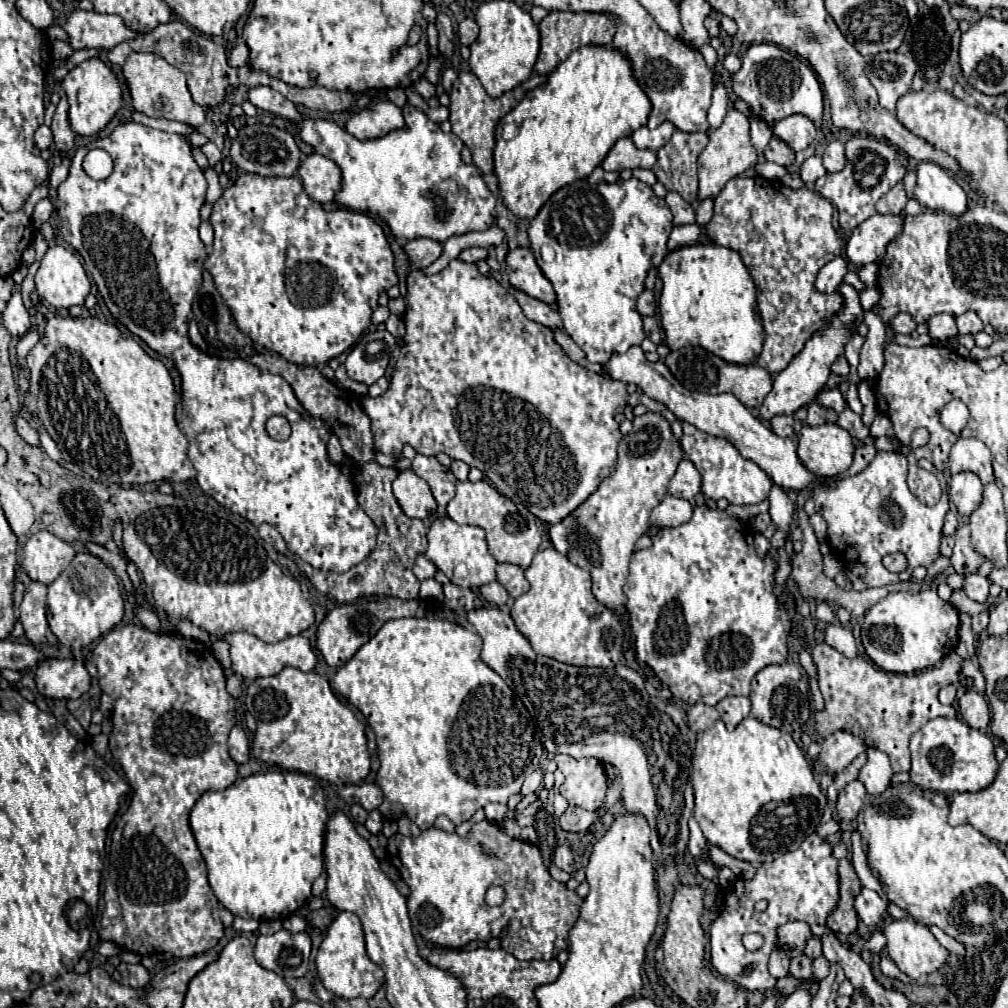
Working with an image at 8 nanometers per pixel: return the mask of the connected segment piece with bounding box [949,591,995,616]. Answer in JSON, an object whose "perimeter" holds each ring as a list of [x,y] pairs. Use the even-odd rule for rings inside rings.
{"perimeter":[[[963,591],[953,592],[949,603],[953,605],[961,613],[969,613],[971,616],[988,610],[989,612],[995,609],[995,605],[987,605],[986,603],[977,603],[971,601]]]}

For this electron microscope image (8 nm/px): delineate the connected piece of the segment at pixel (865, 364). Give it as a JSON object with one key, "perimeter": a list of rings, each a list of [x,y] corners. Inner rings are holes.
{"perimeter":[[[867,311],[863,319],[869,327],[867,341],[861,349],[859,377],[863,381],[875,381],[879,371],[883,369],[883,349],[885,349],[885,323],[875,315],[875,311]]]}

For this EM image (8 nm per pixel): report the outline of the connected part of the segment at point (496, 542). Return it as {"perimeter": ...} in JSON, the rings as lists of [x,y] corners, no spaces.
{"perimeter":[[[459,481],[455,497],[447,505],[447,515],[459,525],[483,527],[487,533],[489,553],[499,563],[513,563],[513,565],[519,565],[521,569],[527,569],[541,545],[542,533],[537,527],[537,517],[522,503],[518,503],[515,507],[511,499],[501,495],[487,481],[477,481],[477,483]]]}

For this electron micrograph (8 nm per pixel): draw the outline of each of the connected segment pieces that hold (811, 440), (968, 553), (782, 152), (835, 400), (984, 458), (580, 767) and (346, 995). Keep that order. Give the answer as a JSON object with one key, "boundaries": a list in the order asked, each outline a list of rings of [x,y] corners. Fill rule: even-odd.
{"boundaries":[[[[835,423],[819,427],[803,425],[799,431],[797,455],[803,465],[819,477],[835,477],[853,463],[853,437]]],[[[959,525],[955,531],[955,547],[951,555],[951,565],[959,575],[967,575],[971,571],[977,571],[981,565],[981,557],[971,545],[971,535],[969,535],[969,525]]],[[[771,137],[771,143],[767,145],[767,149],[765,149],[763,155],[765,155],[767,161],[773,161],[773,163],[783,165],[783,167],[795,163],[795,151],[791,151],[791,149],[789,149],[781,139],[777,139],[777,137]]],[[[838,387],[829,389],[829,391],[821,391],[821,393],[817,395],[817,403],[823,405],[823,407],[831,407],[831,409],[835,409],[837,413],[841,413],[841,411],[845,409],[845,399],[843,399],[843,395],[841,395]]],[[[959,439],[949,455],[949,469],[951,475],[961,471],[971,471],[979,475],[983,485],[995,481],[993,467],[991,467],[991,451],[979,439]]],[[[555,755],[553,761],[565,775],[561,795],[569,801],[569,805],[577,805],[587,811],[599,809],[607,791],[603,763],[593,757],[573,759],[569,755]]],[[[343,911],[337,915],[337,919],[329,925],[327,935],[317,951],[317,975],[323,983],[323,987],[343,999],[355,999],[355,997],[373,997],[377,989],[383,985],[385,977],[377,963],[373,963],[365,953],[365,939],[361,921],[355,913]]]]}

